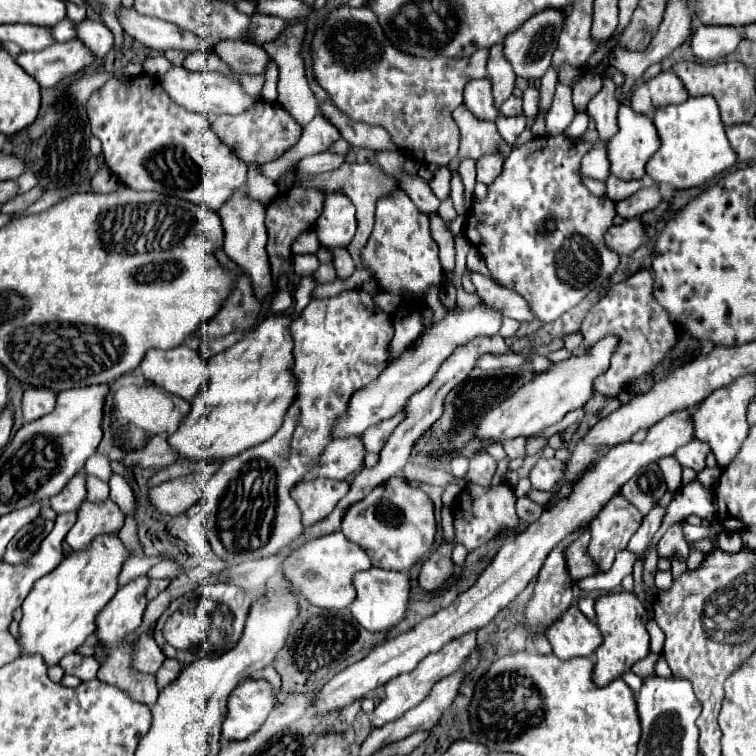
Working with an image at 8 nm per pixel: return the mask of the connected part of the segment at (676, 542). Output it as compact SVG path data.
M673 524L663 534L663 538L657 544L657 550L659 550L659 556L667 556L669 560L673 560L675 556L679 556L679 558L687 558L689 556L689 544L687 544L679 524Z

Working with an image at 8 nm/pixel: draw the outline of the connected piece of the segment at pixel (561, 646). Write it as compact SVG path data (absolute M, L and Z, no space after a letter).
M571 606L561 620L557 620L547 630L547 640L553 646L553 654L563 660L577 656L591 656L595 648L603 642L603 634L597 624L593 624L577 606Z

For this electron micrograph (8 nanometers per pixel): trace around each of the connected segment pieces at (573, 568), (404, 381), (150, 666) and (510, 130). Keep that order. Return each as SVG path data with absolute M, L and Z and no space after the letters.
M583 532L583 536L579 536L579 540L575 540L575 544L571 544L571 548L567 548L567 572L571 572L573 580L593 576L599 572L595 562L587 556L589 540L591 540L589 532Z
M489 306L461 310L461 312L451 310L443 322L433 324L425 332L425 336L417 340L413 350L405 350L393 364L389 364L379 374L377 380L373 380L373 384L367 384L367 388L361 388L359 392L355 392L355 396L349 400L347 412L343 412L339 416L339 420L335 420L335 424L331 426L331 440L363 434L369 426L375 426L375 424L399 414L403 410L405 402L409 400L409 396L415 394L417 390L421 390L433 378L437 368L447 360L447 356L451 356L451 352L457 346L465 344L467 340L471 340L475 336L493 336L499 332L499 328L501 328L501 314Z
M147 632L145 636L141 636L139 642L137 642L135 656L133 656L133 666L139 672L155 674L159 670L159 666L163 664L163 660L165 660L165 656L163 656L161 648L153 640L153 632Z
M519 114L519 116L513 116L513 118L507 118L507 116L501 116L497 120L497 128L499 128L499 134L503 136L503 140L507 144L515 144L515 140L519 138L519 134L525 130L525 114Z

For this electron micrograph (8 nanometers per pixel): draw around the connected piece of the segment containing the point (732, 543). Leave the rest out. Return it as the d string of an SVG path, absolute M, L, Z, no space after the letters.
M723 530L717 540L719 540L719 548L725 552L739 552L739 548L743 548L743 540L741 540L739 532Z

